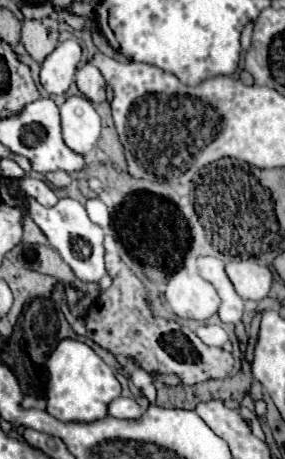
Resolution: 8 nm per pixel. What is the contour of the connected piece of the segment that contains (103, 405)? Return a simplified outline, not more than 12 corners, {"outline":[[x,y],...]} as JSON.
{"outline":[[65,339],[47,361],[47,413],[107,417],[121,395],[111,367]]}

